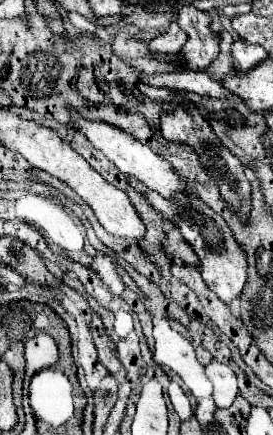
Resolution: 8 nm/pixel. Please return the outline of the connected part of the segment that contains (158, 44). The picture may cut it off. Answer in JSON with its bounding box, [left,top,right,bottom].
[149,21,187,53]

